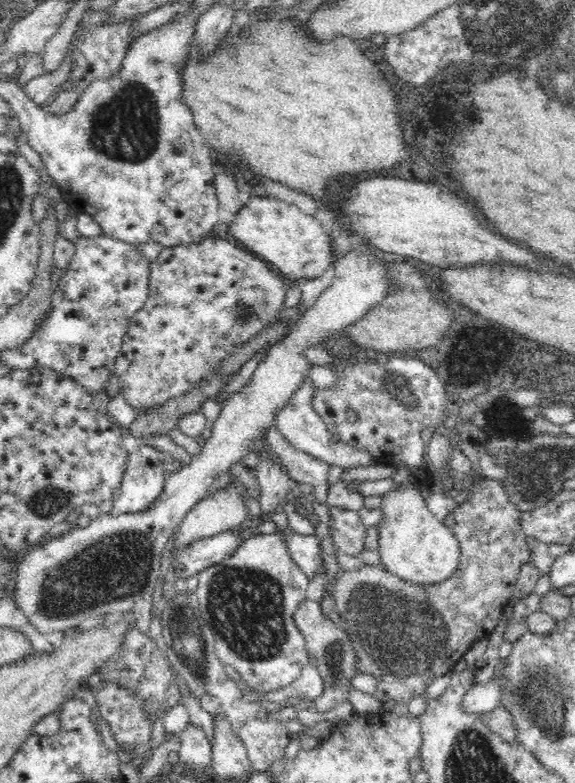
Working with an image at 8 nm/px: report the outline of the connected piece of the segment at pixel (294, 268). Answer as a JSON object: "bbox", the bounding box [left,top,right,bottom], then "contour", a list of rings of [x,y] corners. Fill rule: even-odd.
{"bbox":[228,194,335,284],"contour":[[[253,194],[237,212],[228,231],[290,284],[300,278],[309,280],[322,276],[335,261],[330,235],[324,232],[320,222],[313,215],[300,211],[296,205],[278,199]]]}

